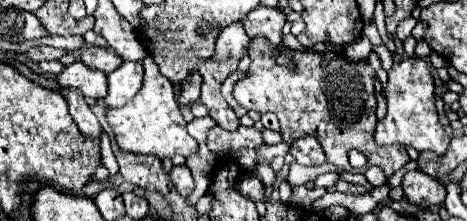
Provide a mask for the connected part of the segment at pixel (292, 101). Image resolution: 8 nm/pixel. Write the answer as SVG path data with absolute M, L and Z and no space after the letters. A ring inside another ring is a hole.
M255 36L249 42L249 58L251 58L251 68L247 76L235 84L233 96L247 110L255 110L259 114L273 112L279 118L285 142L295 142L305 134L313 134L321 142L327 162L347 172L355 172L355 168L351 168L347 160L347 152L351 148L357 148L367 156L367 168L379 166L387 178L409 162L403 144L377 146L373 140L373 132L377 126L375 72L325 74L323 68L307 68L307 48L301 52L301 50L291 50L283 44L273 46L265 36ZM277 54L287 56L287 60L293 62L295 70L281 66L275 60Z

